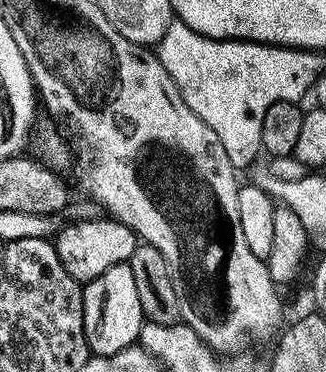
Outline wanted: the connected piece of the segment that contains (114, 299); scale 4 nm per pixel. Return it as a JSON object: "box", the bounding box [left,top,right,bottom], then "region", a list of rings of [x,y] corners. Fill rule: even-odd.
{"box":[83,264,145,356],"region":[[[130,264],[109,267],[105,275],[97,275],[97,279],[83,285],[83,314],[85,339],[94,356],[117,355],[117,351],[125,351],[138,342],[145,318],[141,311],[141,295],[137,295],[137,283],[133,280]]]}

